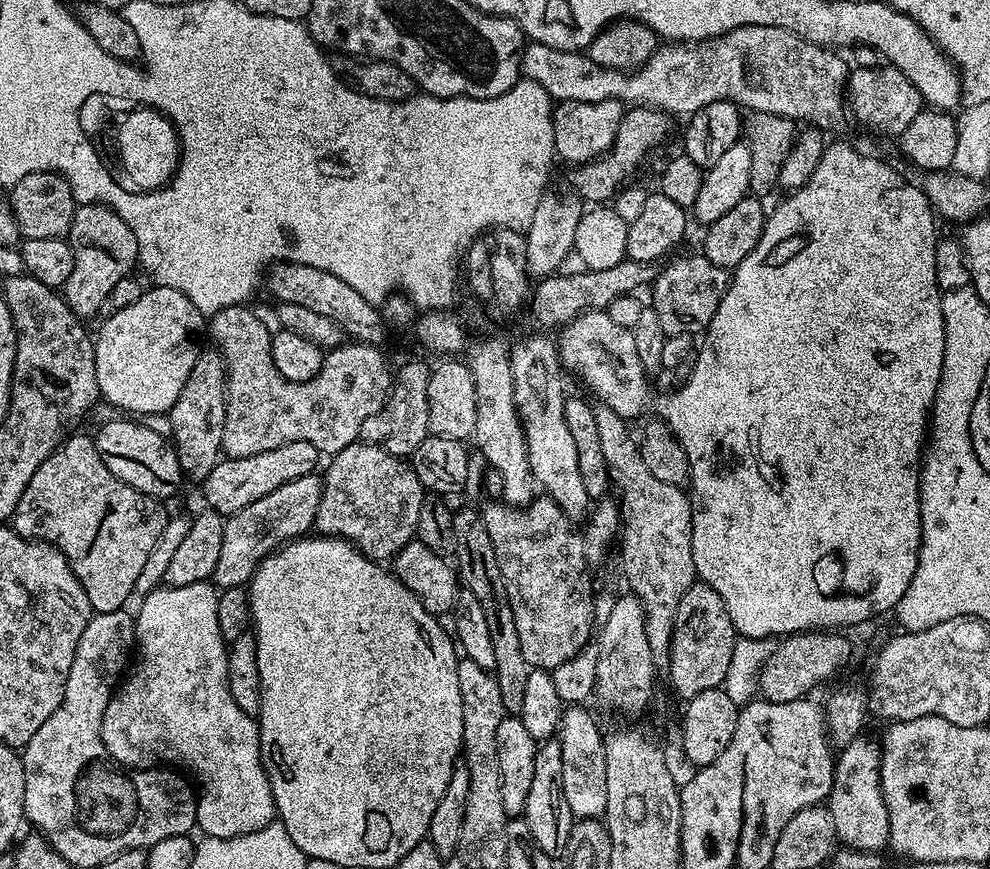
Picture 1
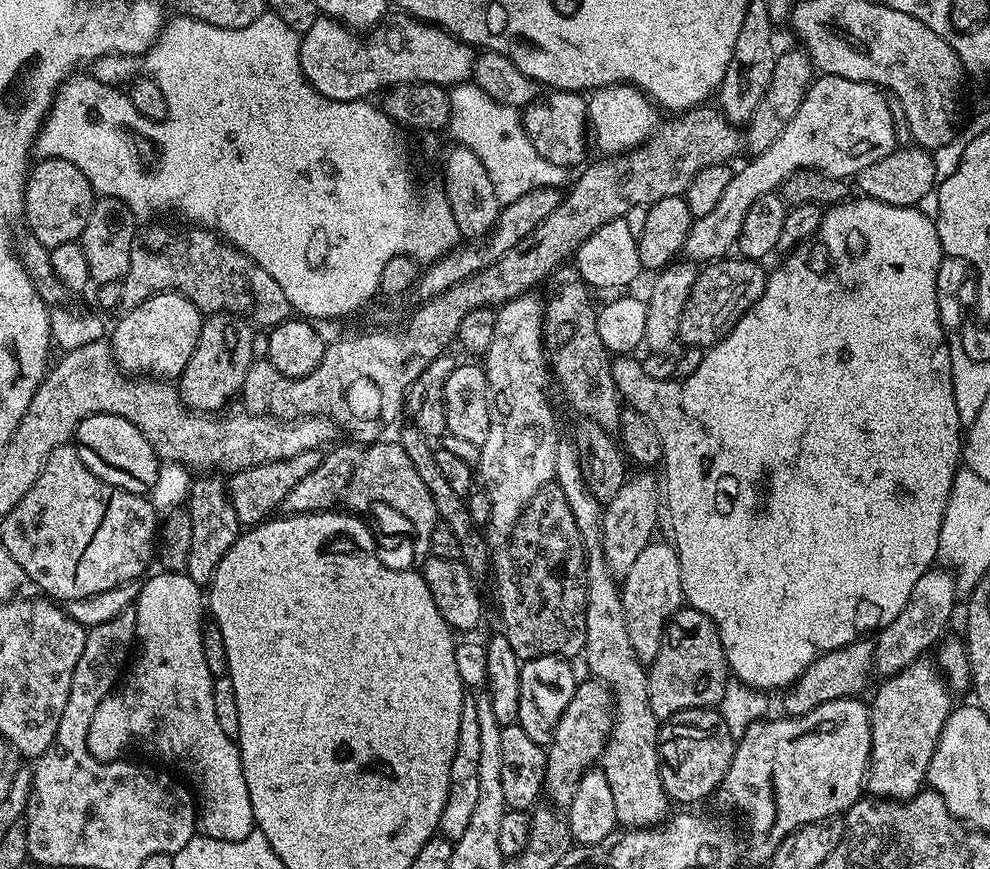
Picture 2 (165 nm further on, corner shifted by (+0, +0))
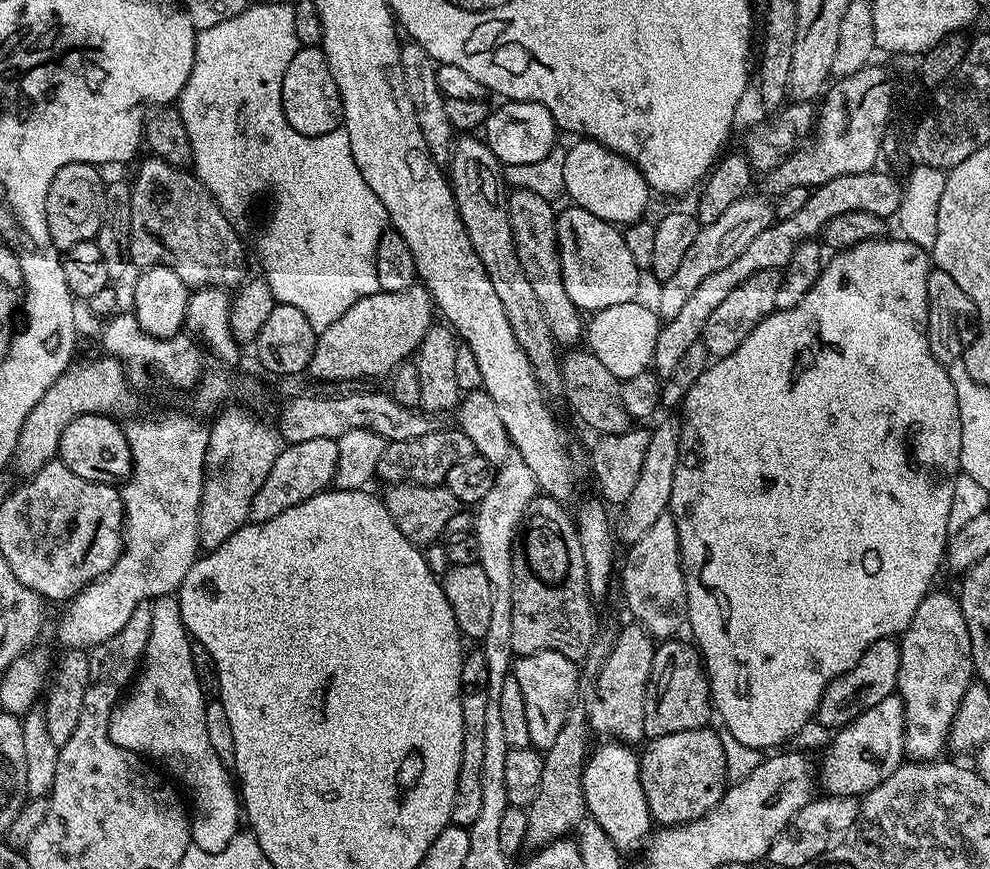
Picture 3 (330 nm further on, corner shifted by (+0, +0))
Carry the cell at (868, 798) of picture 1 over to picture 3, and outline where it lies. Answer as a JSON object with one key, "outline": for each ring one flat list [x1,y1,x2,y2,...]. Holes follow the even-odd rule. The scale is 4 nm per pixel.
{"outline":[[933,590,914,610,910,626,899,637,900,661,898,662,898,682,896,692,904,703,904,755,912,762,935,760,950,740,952,723,958,714,958,706,966,690,974,682,972,667,972,647,970,630,966,630,966,618,960,609,959,599,948,592]]}

